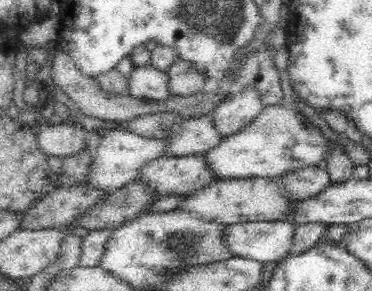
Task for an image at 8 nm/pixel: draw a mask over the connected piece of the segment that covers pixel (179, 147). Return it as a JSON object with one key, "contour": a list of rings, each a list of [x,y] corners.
{"contour":[[[211,114],[187,119],[179,126],[173,127],[171,137],[167,140],[169,141],[167,156],[206,154],[207,151],[219,147],[225,138],[215,130],[215,121]]]}

